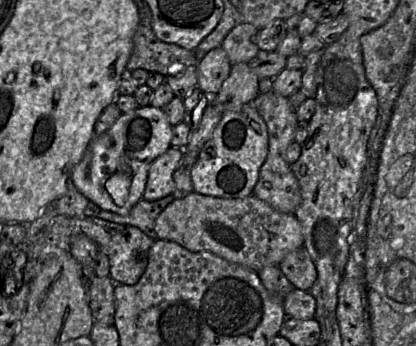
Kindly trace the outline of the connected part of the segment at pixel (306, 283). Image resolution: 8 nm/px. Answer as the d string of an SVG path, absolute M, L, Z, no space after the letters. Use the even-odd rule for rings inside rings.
M304 247L289 253L279 268L290 284L299 290L308 291L317 278L315 265Z

